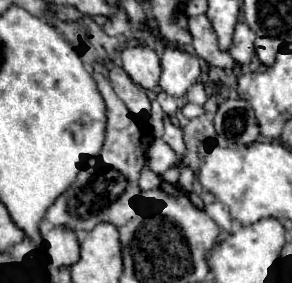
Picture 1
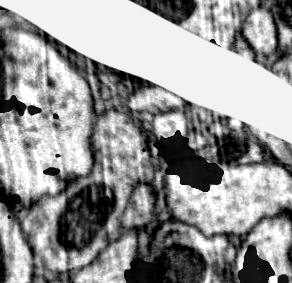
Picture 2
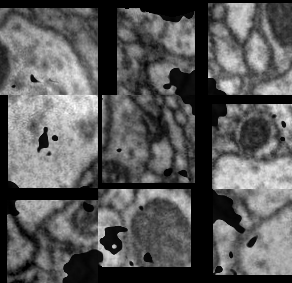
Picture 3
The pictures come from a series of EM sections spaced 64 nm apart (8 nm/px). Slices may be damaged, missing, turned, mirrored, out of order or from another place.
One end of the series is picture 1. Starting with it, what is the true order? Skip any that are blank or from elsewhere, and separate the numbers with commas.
1, 3, 2

